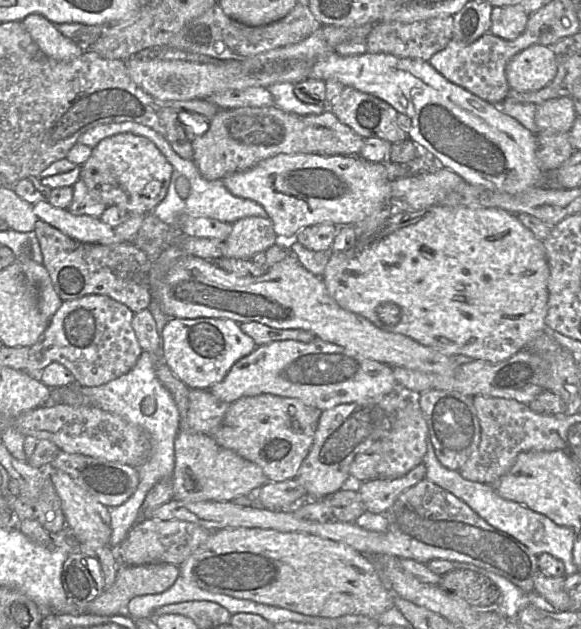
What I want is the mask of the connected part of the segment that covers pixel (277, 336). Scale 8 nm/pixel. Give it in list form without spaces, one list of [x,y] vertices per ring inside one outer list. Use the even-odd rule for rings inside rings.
[[[258,322],[240,324],[243,333],[250,336],[257,346],[263,346],[275,341],[296,340],[303,343],[311,342],[315,336],[302,329],[276,329]]]

